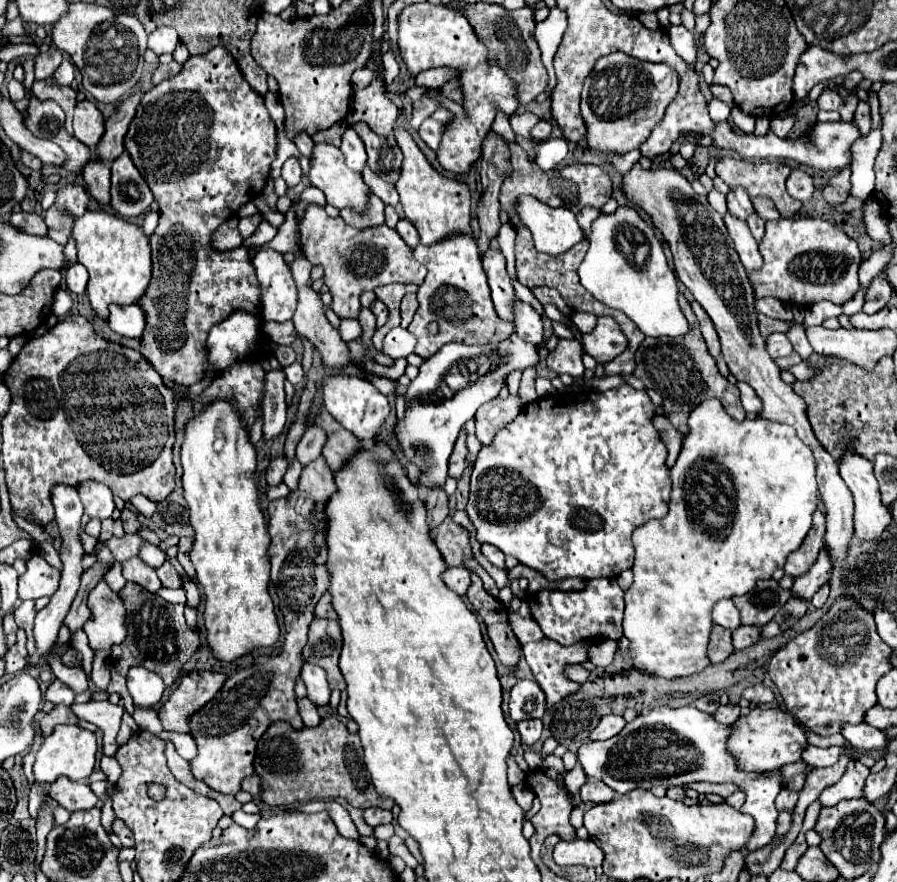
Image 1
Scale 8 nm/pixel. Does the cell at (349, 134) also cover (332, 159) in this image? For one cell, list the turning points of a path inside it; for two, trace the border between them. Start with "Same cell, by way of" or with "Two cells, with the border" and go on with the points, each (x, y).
Two cells, with the border (341, 147), (341, 151), (345, 156), (345, 163), (352, 170), (362, 173)

